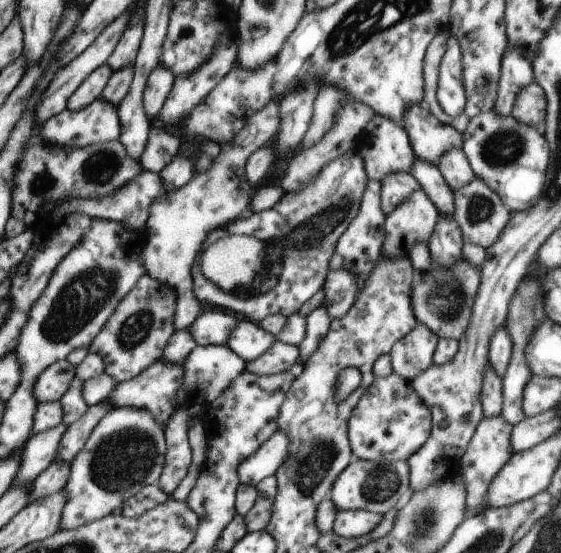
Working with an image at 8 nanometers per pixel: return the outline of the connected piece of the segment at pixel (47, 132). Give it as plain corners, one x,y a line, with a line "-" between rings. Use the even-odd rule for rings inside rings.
99,96
92,104
80,110
65,108
61,113
48,119
37,130
46,144
64,148
82,148
89,144
117,140
121,135
121,122
117,113
119,105
114,106

